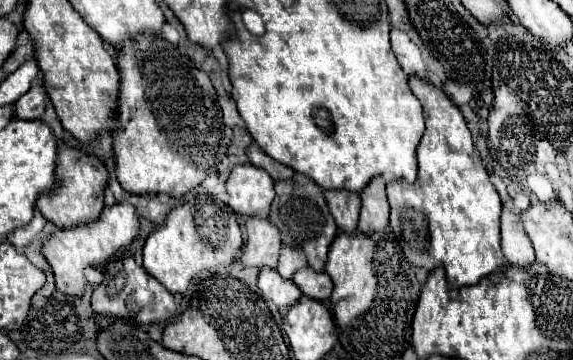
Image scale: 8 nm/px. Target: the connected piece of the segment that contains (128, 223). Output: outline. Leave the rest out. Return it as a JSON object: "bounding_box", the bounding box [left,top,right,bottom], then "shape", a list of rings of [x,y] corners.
{"bounding_box":[41,201,139,295],"shape":[[[121,201],[115,205],[105,205],[103,213],[97,221],[81,223],[71,229],[57,229],[43,241],[41,253],[53,269],[57,289],[65,295],[83,295],[85,291],[85,267],[105,263],[109,257],[123,253],[129,243],[135,239],[139,231],[139,215],[129,201]]]}

